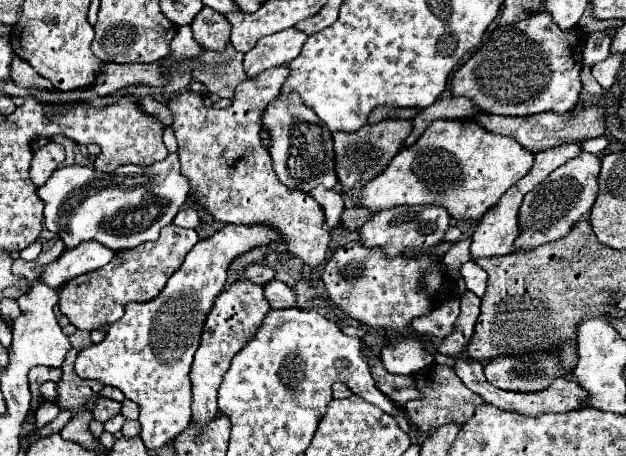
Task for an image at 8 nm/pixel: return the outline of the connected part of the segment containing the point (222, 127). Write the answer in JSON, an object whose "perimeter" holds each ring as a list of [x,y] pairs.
{"perimeter":[[[279,65],[279,67],[263,71],[257,79],[243,81],[235,89],[233,105],[227,109],[213,109],[213,107],[203,105],[203,97],[193,91],[173,93],[171,99],[167,101],[167,107],[173,115],[171,127],[173,127],[177,143],[179,143],[181,173],[189,179],[193,197],[221,223],[233,223],[233,225],[259,223],[259,225],[273,227],[281,235],[281,239],[287,245],[287,251],[291,255],[299,257],[309,267],[319,267],[323,263],[323,259],[327,257],[329,243],[331,243],[331,235],[323,227],[325,225],[323,209],[319,207],[319,203],[315,203],[315,199],[311,195],[287,189],[287,187],[283,187],[283,183],[279,183],[279,179],[275,177],[273,165],[271,165],[271,157],[261,147],[261,139],[259,139],[263,111],[267,109],[267,103],[271,103],[279,95],[287,75],[289,75],[289,67]]]}

